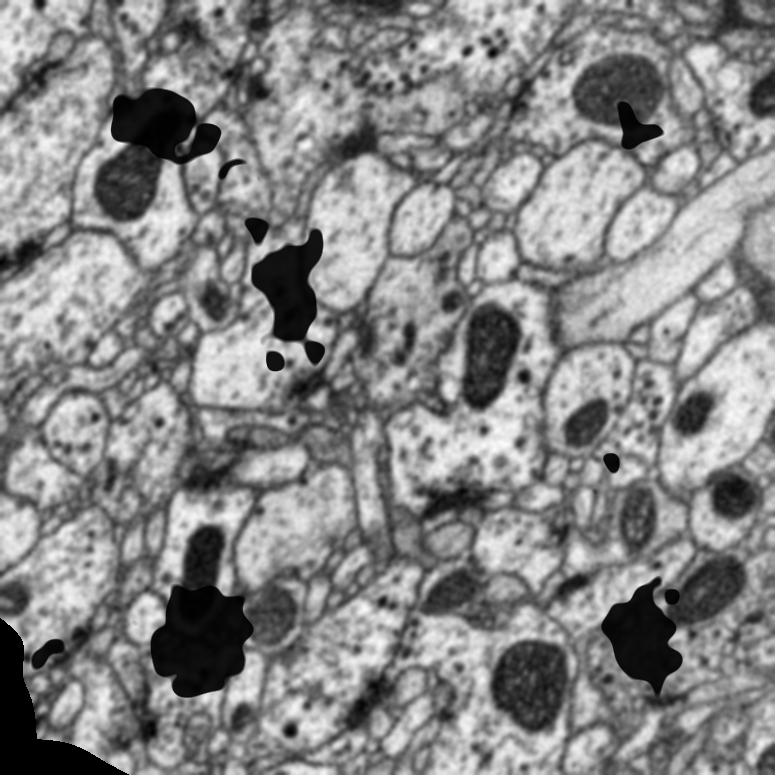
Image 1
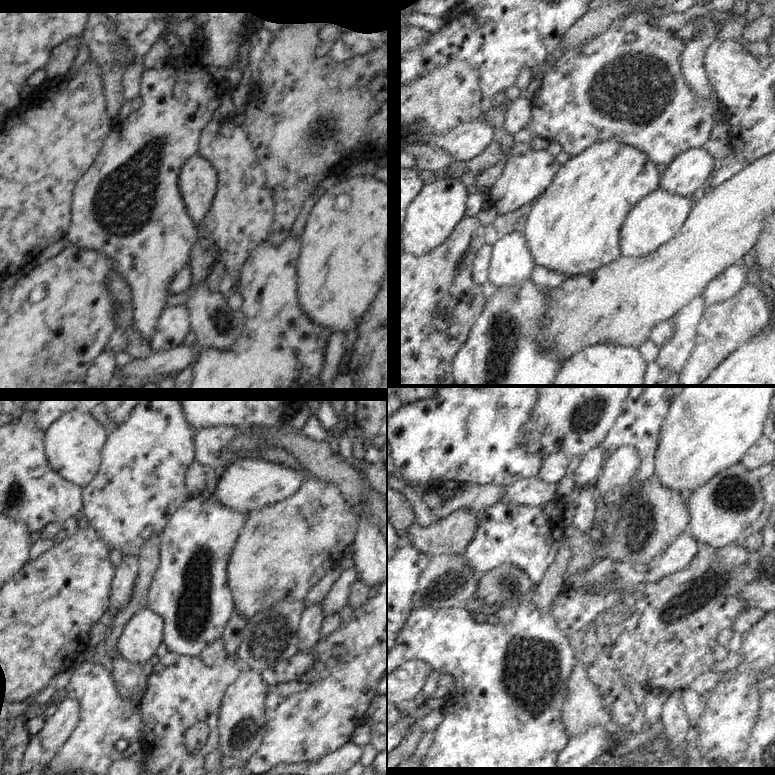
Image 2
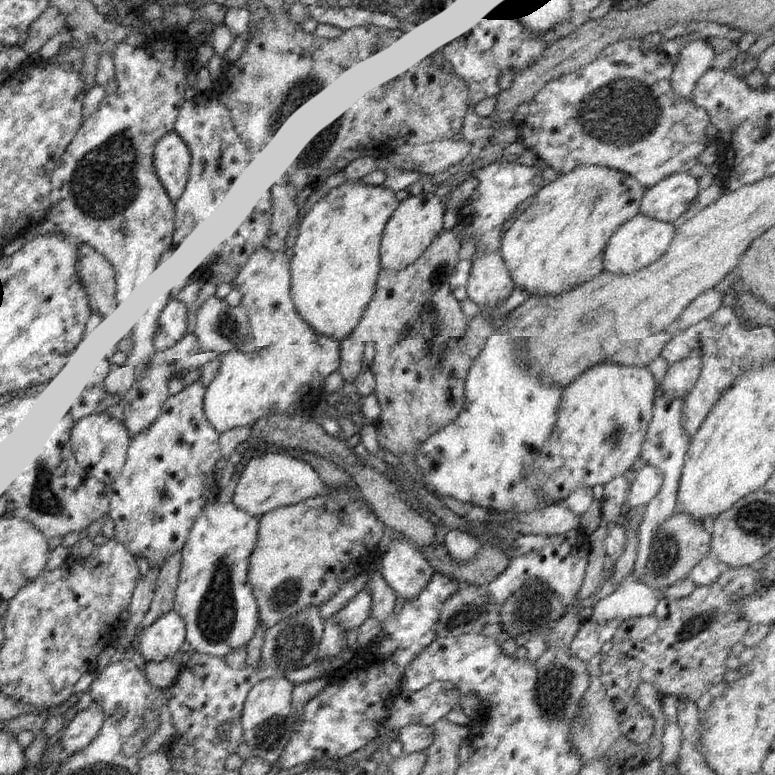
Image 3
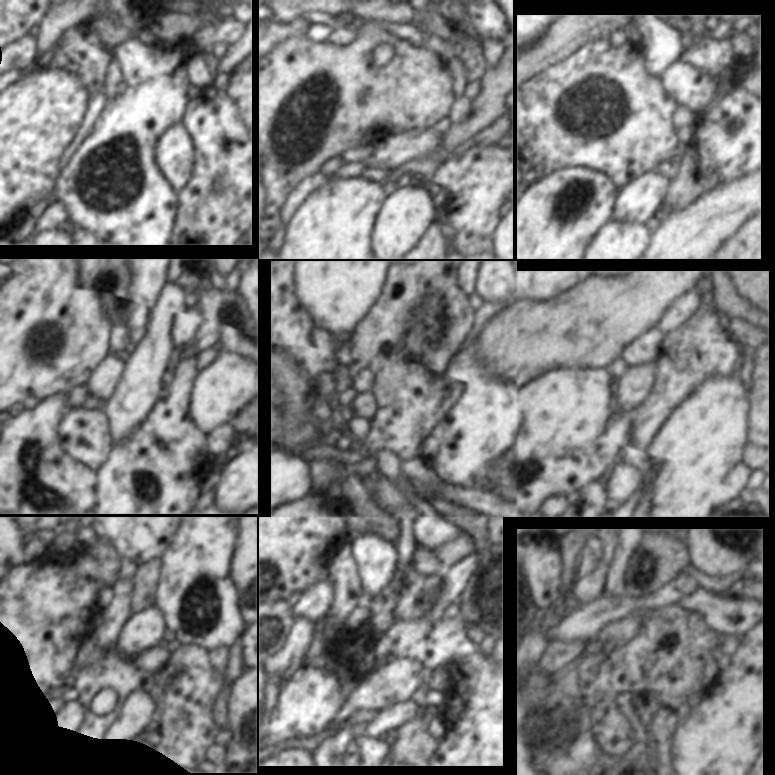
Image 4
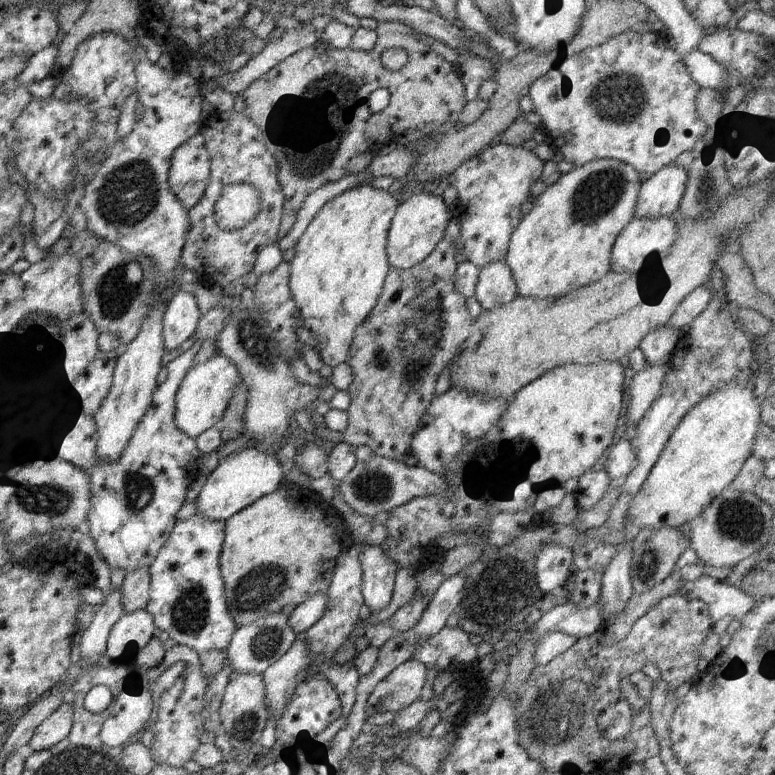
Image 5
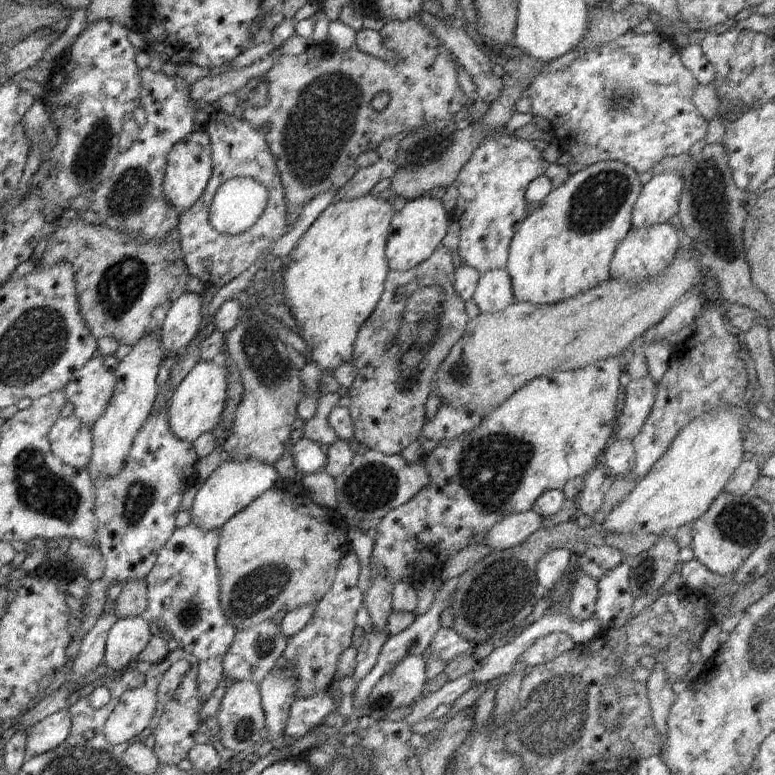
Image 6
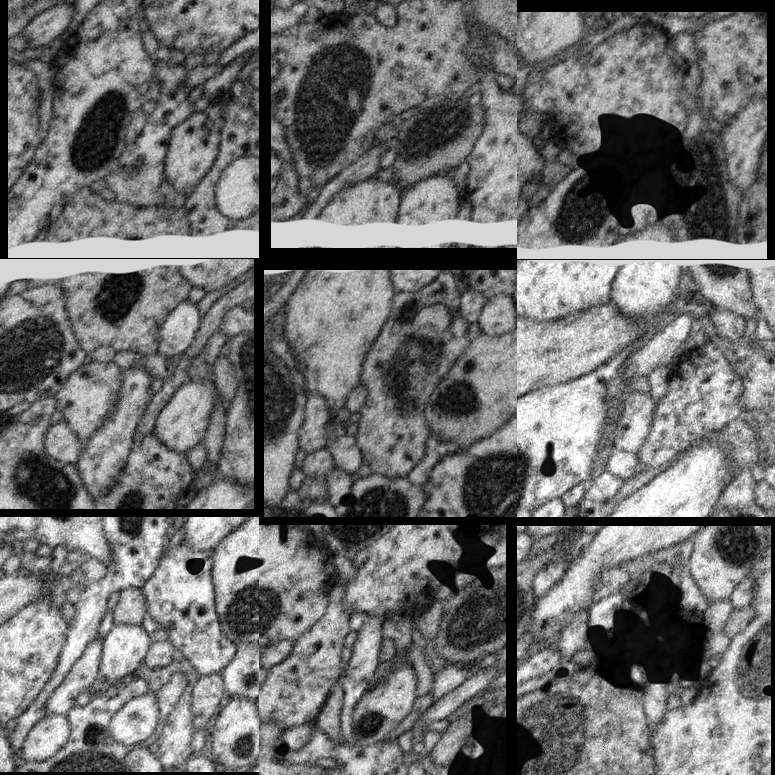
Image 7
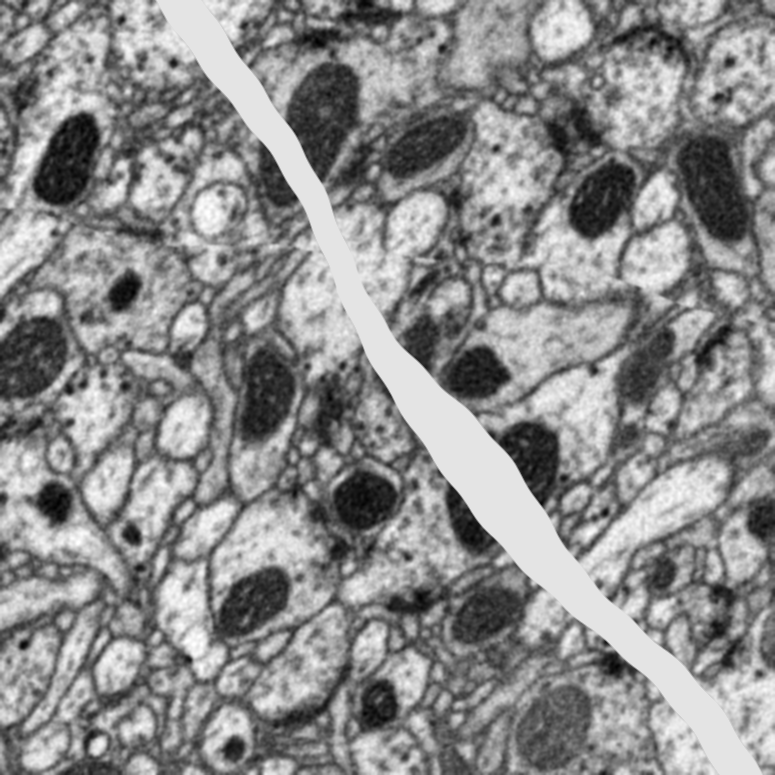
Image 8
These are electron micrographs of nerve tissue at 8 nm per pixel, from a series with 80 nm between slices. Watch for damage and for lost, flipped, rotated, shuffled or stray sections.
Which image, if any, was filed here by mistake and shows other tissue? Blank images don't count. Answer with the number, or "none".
none

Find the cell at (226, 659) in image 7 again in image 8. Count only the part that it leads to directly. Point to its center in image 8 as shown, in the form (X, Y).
(182, 611)

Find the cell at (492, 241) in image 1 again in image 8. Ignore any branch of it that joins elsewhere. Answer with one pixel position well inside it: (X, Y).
(521, 289)

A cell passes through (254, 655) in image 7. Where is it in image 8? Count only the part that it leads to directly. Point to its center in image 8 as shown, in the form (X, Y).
(236, 678)

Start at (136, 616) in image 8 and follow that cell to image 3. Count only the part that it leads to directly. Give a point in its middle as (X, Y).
(163, 601)

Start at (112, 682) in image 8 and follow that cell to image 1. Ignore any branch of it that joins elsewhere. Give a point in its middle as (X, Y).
(146, 618)

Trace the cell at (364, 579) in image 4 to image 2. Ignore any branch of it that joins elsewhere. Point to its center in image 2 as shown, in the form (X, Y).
(375, 561)

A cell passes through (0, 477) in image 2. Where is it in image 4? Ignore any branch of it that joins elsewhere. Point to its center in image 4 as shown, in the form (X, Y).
(27, 474)

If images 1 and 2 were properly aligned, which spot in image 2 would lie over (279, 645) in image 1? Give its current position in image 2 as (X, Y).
(277, 658)

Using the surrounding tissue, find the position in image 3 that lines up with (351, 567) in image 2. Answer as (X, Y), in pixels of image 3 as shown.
(380, 568)

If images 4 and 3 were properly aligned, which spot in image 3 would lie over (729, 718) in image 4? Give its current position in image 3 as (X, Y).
(747, 705)

